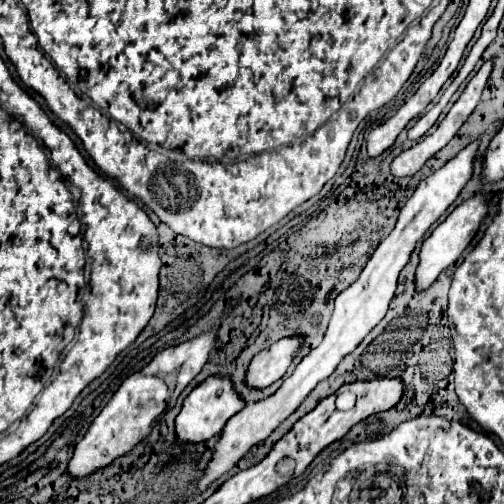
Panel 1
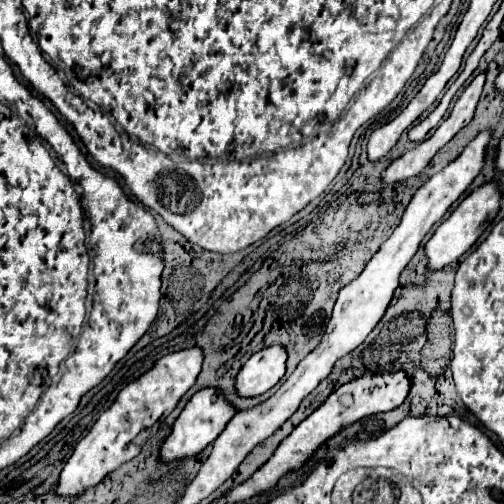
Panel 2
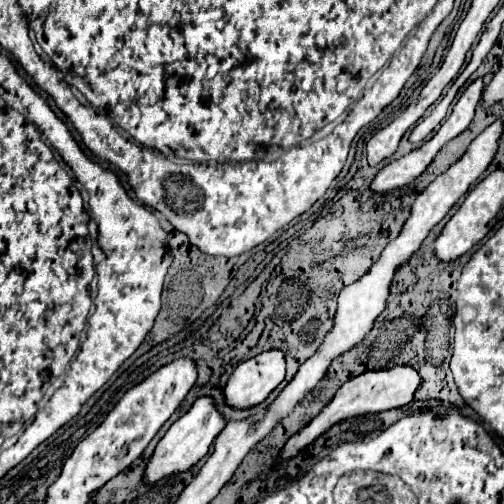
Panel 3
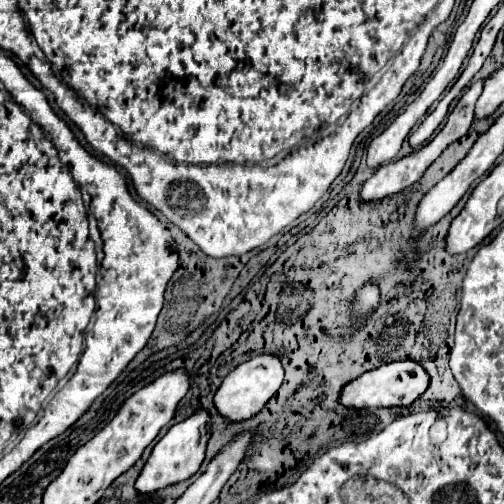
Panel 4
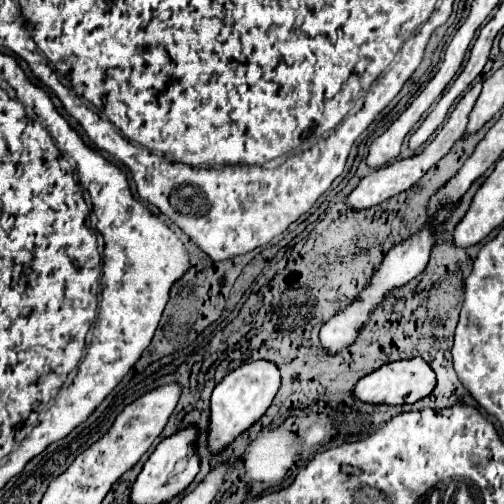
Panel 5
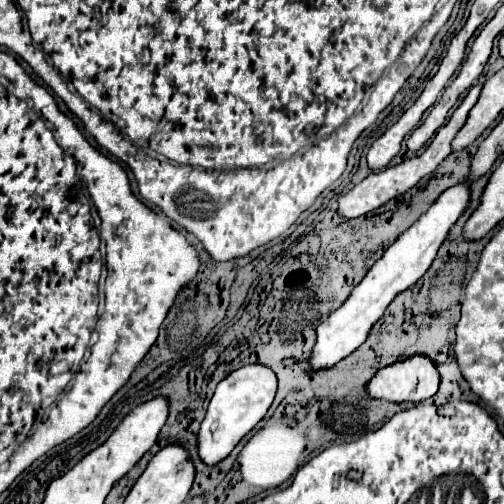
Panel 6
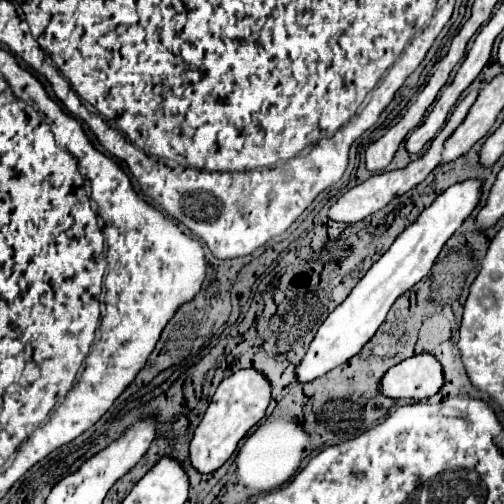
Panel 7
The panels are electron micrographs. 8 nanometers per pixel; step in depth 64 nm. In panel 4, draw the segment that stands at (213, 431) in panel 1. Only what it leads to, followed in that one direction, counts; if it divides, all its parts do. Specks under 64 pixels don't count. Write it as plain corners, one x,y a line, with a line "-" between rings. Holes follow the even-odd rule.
198,410
196,414
192,414
190,418
186,418
184,422
172,426
166,436
162,440
158,440
158,444
154,446
150,458
146,460
134,488
140,494
152,494
158,492
162,488
168,488
172,484
178,484
182,480
188,480
190,476
194,476
204,460
204,452
206,452
206,442
210,438
210,430
208,430
208,422
210,416
206,410

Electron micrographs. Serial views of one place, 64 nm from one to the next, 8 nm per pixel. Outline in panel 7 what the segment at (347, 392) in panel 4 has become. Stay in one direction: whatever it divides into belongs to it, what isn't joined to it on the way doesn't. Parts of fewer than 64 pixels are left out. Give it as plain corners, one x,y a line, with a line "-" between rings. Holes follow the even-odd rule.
418,354
392,366
380,382
388,398
422,400
434,396
444,386
440,362
432,354

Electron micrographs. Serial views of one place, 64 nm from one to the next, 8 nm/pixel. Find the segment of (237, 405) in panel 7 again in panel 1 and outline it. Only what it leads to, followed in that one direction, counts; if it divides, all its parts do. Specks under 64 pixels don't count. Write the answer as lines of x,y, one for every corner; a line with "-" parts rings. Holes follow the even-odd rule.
294,336
294,338
282,338
274,342
270,348
258,352
246,370
244,378
246,386
262,390
280,380
286,374
298,348
300,348
300,338

